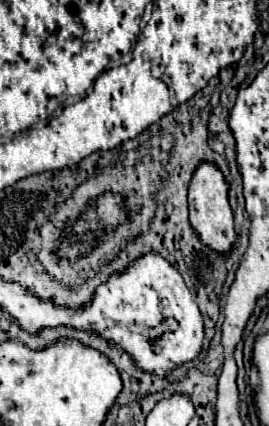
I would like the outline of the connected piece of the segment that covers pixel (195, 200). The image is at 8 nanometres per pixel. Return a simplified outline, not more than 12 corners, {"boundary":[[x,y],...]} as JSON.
{"boundary":[[211,161],[189,183],[189,221],[205,245],[231,251],[229,183]]}

